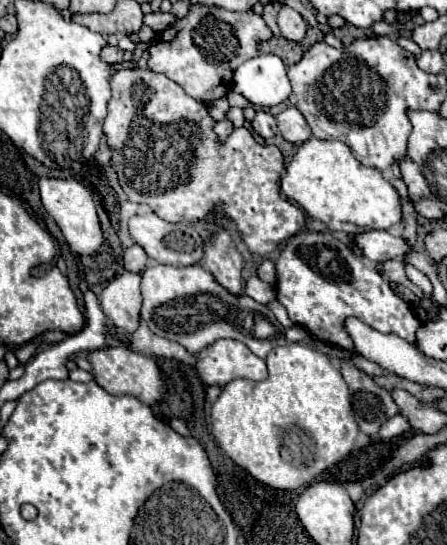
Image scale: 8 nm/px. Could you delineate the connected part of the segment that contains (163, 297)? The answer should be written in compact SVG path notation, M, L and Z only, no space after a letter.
M156 263L146 267L142 273L142 297L144 303L140 315L150 331L184 345L190 353L200 353L224 337L246 343L250 351L262 359L270 353L270 349L286 345L284 329L266 305L256 303L248 295L234 297L232 293L226 293L226 289L222 289L202 265L172 267Z

